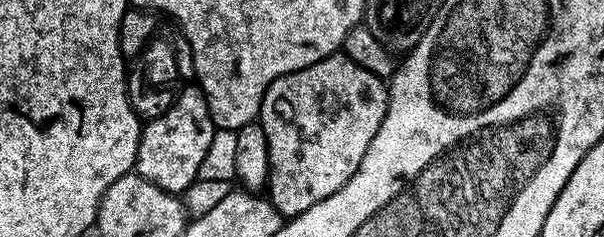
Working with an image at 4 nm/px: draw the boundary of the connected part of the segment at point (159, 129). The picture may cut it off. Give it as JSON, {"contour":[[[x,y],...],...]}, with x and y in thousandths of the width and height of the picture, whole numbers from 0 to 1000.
{"contour":[[[329,363],[311,367],[300,384],[275,481],[243,511],[233,536],[225,654],[224,722],[230,743],[255,768],[255,785],[268,802],[293,819],[305,819],[318,772],[326,772],[328,700],[334,700],[334,662],[359,549],[334,376]]]}

